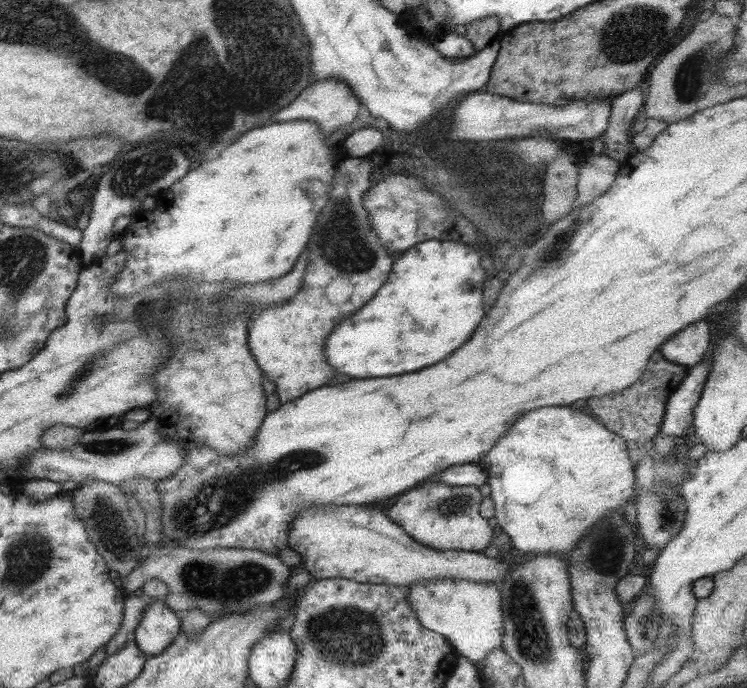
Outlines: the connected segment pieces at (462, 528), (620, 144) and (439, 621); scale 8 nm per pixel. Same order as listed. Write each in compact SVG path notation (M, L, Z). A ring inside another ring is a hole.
M429 482L402 494L387 516L415 542L435 550L463 550L481 553L492 544L496 528L479 514L482 501L476 486L455 486Z
M634 86L632 90L610 98L609 122L600 136L603 143L602 154L622 163L628 156L629 128L639 108L641 108L643 93Z
M444 578L414 582L407 588L407 604L415 612L419 625L444 636L458 656L475 664L492 650L502 648L503 616L496 583Z

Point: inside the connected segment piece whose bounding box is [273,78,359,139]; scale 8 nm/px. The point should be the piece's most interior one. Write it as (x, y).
(330, 103)

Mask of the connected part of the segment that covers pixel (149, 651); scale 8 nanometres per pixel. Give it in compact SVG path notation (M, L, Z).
M146 599L147 605L143 608L139 622L133 630L133 643L136 647L147 656L155 656L163 652L174 639L174 636L180 634L180 619L178 614L175 614L171 609L166 607L162 601L154 599Z

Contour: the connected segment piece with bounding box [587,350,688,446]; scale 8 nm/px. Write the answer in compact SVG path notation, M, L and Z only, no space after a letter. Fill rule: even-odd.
M656 350L649 357L642 375L631 386L613 394L605 394L601 398L588 398L587 408L593 412L591 416L606 430L619 435L624 441L633 440L648 446L655 438L655 434L660 432L662 414L668 396L679 386L687 371L687 366L667 362L659 350Z

